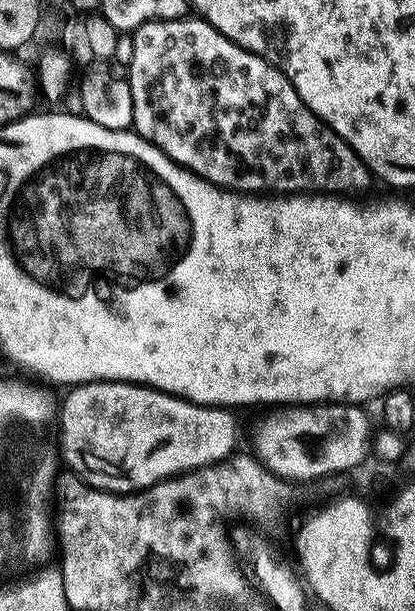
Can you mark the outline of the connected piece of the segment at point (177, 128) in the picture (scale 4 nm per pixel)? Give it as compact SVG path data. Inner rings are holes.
M198 16L182 18L164 18L158 22L146 22L131 34L133 40L133 60L125 68L125 77L133 92L133 129L146 142L154 144L165 152L177 165L185 170L192 170L196 176L212 182L220 190L234 190L241 194L256 196L290 196L293 194L329 194L332 196L355 196L373 182L373 175L366 164L357 156L357 152L348 142L341 140L337 132L328 128L316 114L303 103L293 84L275 66L264 58L258 58L253 52L241 48L236 42L230 42L217 28L204 22Z

